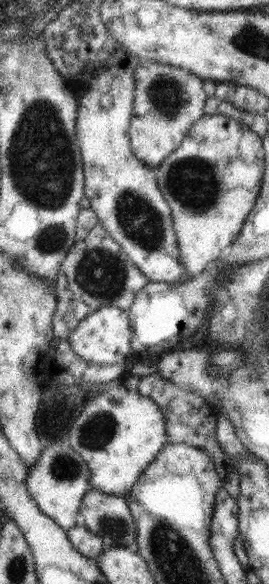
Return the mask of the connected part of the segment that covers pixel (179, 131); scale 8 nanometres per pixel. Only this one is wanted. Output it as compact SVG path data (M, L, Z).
M141 57L138 60L129 130L131 150L141 161L156 167L179 147L189 129L204 115L208 97L203 89L203 80L190 71Z

